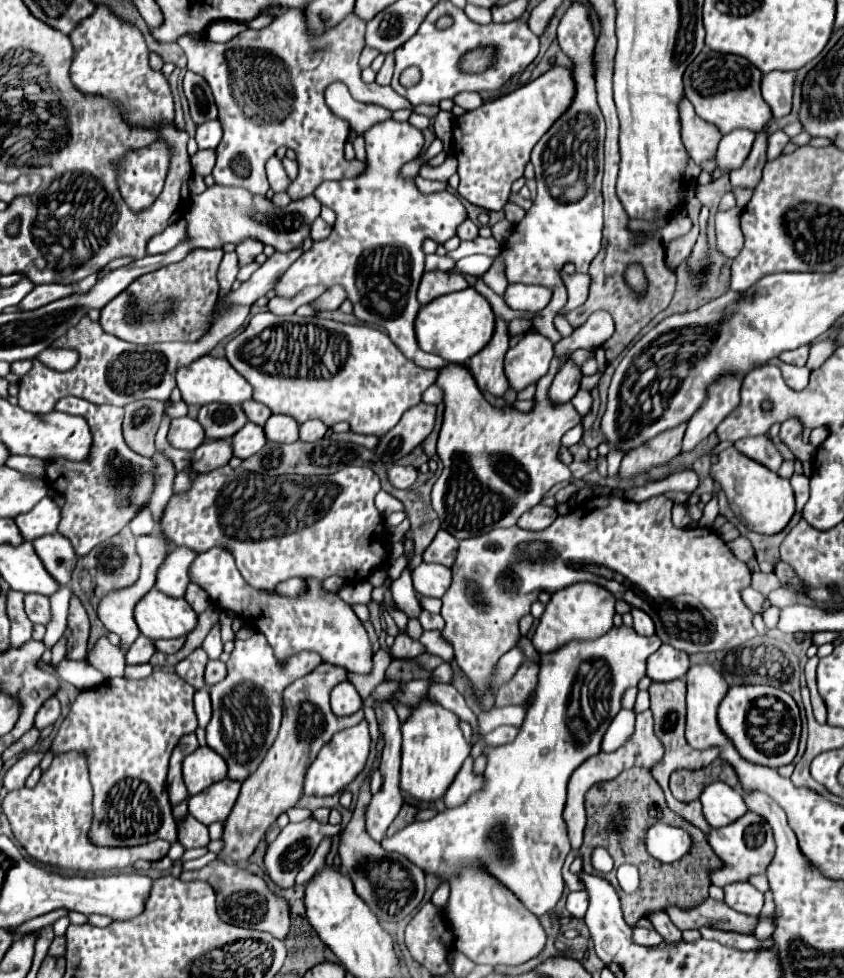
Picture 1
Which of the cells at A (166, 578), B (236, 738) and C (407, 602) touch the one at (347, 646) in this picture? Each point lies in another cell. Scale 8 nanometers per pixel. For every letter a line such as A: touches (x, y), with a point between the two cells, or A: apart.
A: touches (188, 568)
B: touches (291, 656)
C: apart

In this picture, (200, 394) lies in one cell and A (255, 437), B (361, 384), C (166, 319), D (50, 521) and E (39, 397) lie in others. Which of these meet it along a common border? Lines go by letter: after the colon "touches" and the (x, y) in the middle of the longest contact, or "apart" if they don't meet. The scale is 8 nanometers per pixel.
A: apart
B: touches (241, 375)
C: apart
D: apart
E: touches (186, 365)

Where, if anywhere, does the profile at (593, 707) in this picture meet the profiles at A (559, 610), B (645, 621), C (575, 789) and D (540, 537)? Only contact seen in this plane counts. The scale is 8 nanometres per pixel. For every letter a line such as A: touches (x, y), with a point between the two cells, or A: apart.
A: touches (578, 640)
B: touches (641, 634)
C: touches (566, 797)
D: touches (659, 638)

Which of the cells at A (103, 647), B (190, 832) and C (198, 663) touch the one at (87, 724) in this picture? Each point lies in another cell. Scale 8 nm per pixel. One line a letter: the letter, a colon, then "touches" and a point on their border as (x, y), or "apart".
A: touches (114, 677)
B: touches (176, 833)
C: touches (183, 679)

